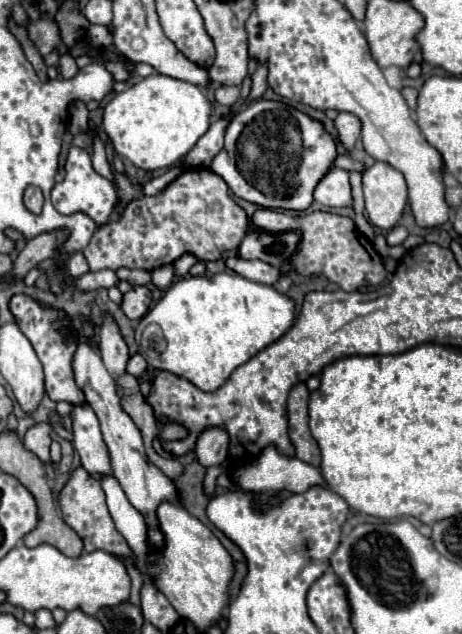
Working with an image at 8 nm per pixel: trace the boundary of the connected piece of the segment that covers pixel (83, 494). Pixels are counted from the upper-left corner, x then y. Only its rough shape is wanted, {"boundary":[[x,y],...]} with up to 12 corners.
{"boundary":[[79,466],[57,494],[85,552],[131,558],[97,478]]}

